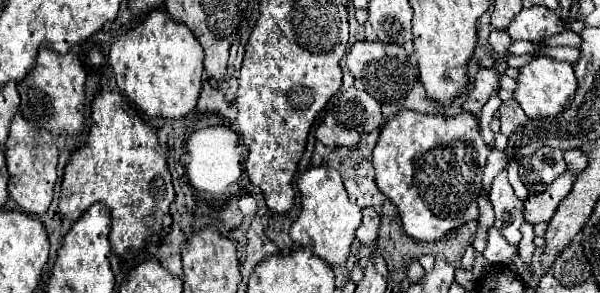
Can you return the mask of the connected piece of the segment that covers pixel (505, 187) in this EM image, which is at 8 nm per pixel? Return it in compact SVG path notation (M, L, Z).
M500 171L498 177L492 183L490 191L490 203L496 213L494 227L506 237L510 245L520 243L520 225L524 223L522 217L522 201L514 195L512 185L508 183L506 171Z

